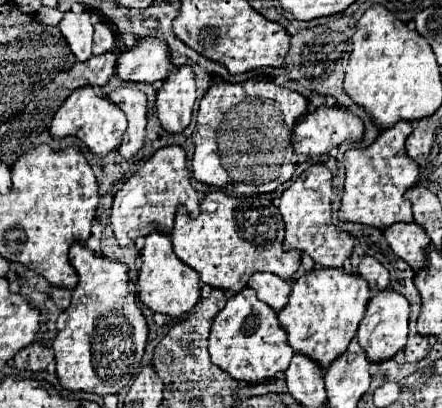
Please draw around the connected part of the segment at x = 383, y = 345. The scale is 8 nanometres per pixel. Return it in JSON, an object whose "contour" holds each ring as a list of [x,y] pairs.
{"contour":[[[391,288],[387,290],[381,290],[377,292],[369,304],[367,304],[367,310],[365,310],[365,316],[359,324],[359,330],[357,330],[357,340],[359,344],[367,350],[367,356],[371,362],[381,362],[381,360],[387,360],[391,358],[395,352],[403,350],[405,344],[407,344],[407,334],[409,334],[409,314],[411,314],[411,306],[407,302],[407,298]]]}

